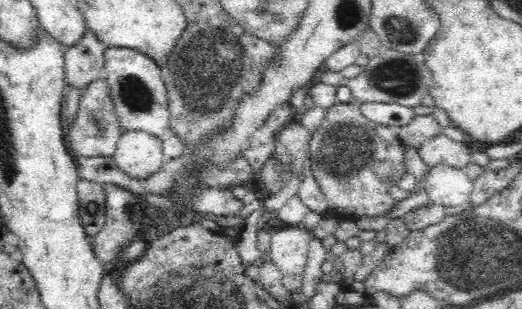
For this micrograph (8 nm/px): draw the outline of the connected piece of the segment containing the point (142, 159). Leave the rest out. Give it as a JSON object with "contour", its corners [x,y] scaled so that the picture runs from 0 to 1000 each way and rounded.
{"contour":[[[276,427],[234,430],[215,498],[228,560],[251,592],[282,592],[318,531],[310,498],[314,460]]]}

